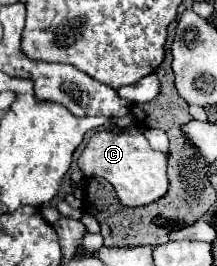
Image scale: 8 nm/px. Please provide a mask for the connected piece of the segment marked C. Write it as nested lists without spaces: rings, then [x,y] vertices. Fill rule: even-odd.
[[[136,127],[124,129],[124,133],[110,133],[110,131],[96,131],[86,149],[78,159],[78,167],[86,177],[104,177],[118,193],[118,199],[126,207],[148,205],[168,191],[168,153],[158,153],[148,145],[148,139]]]

